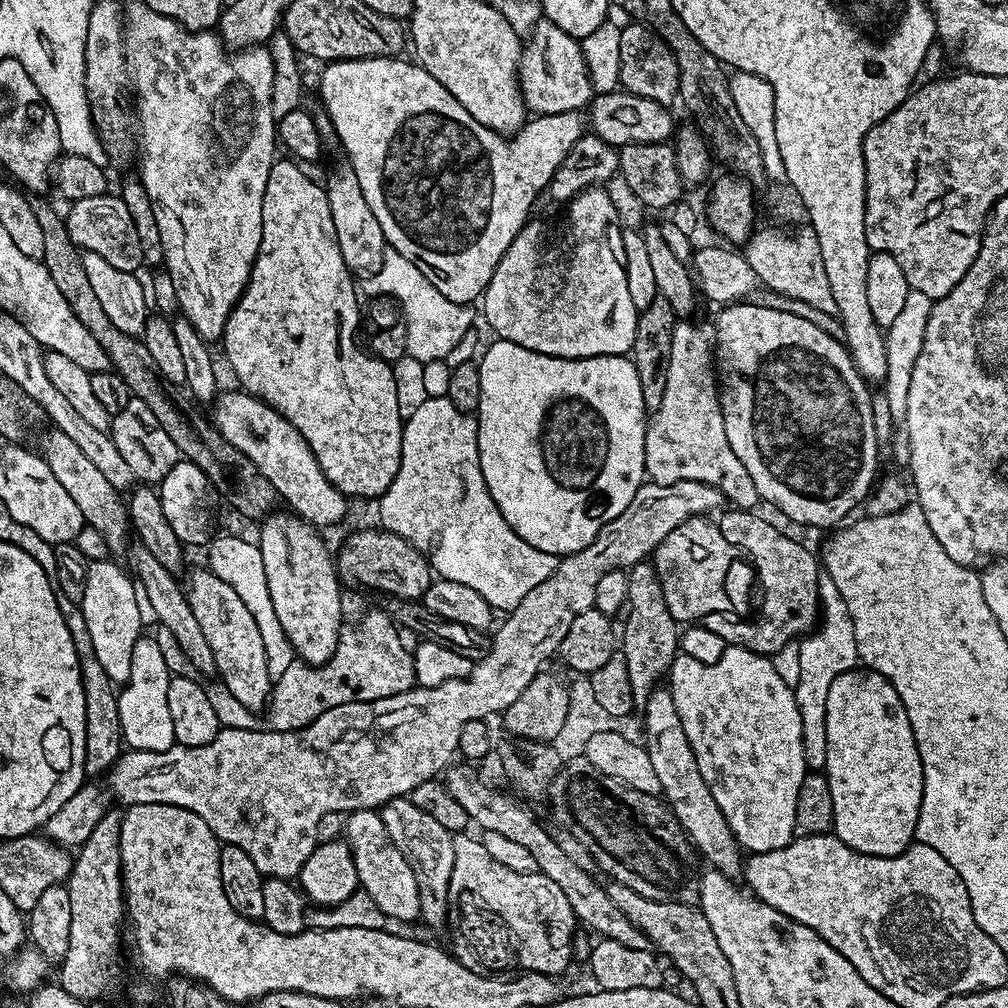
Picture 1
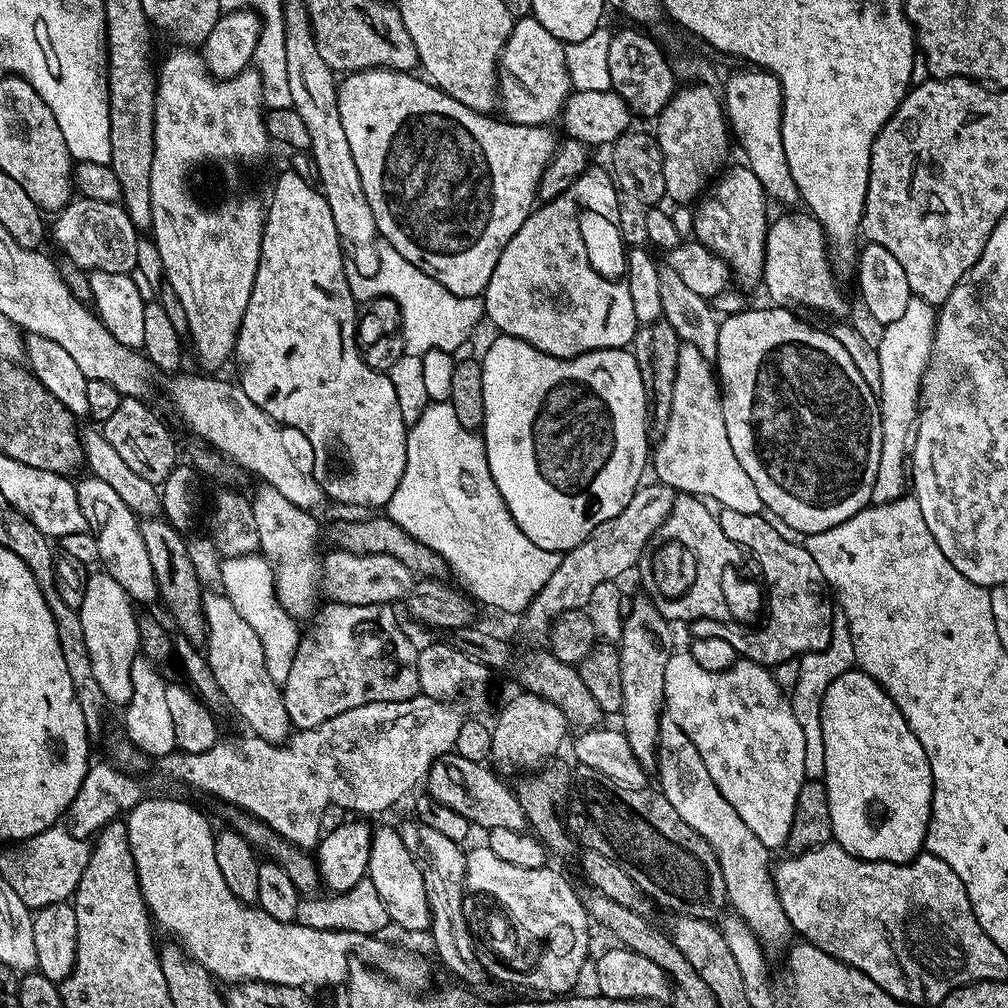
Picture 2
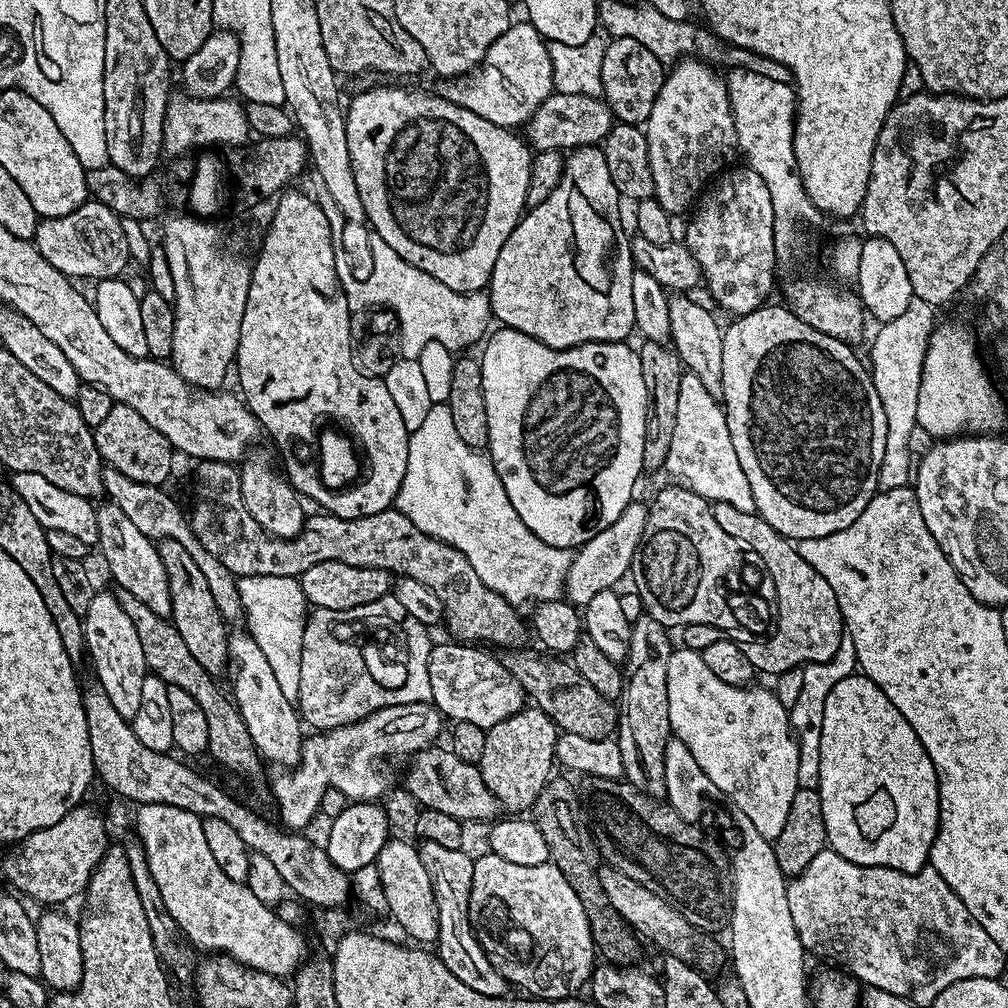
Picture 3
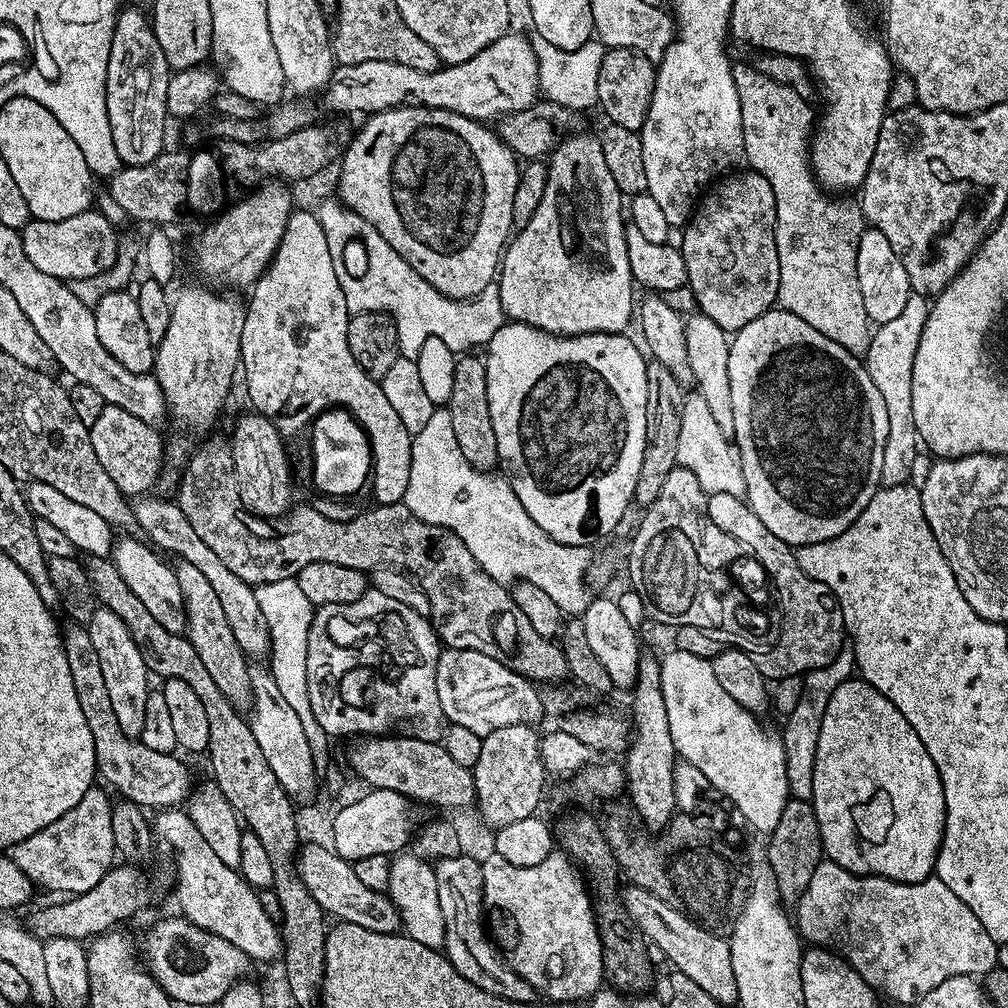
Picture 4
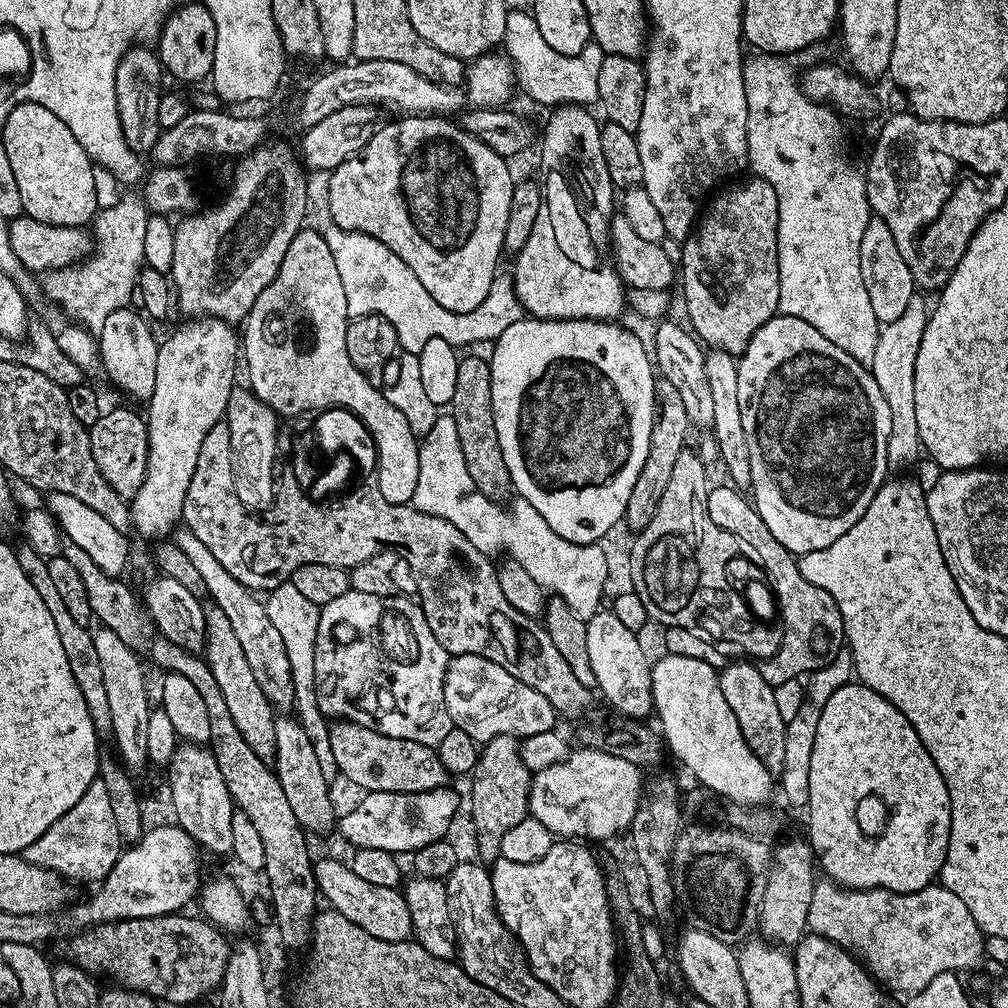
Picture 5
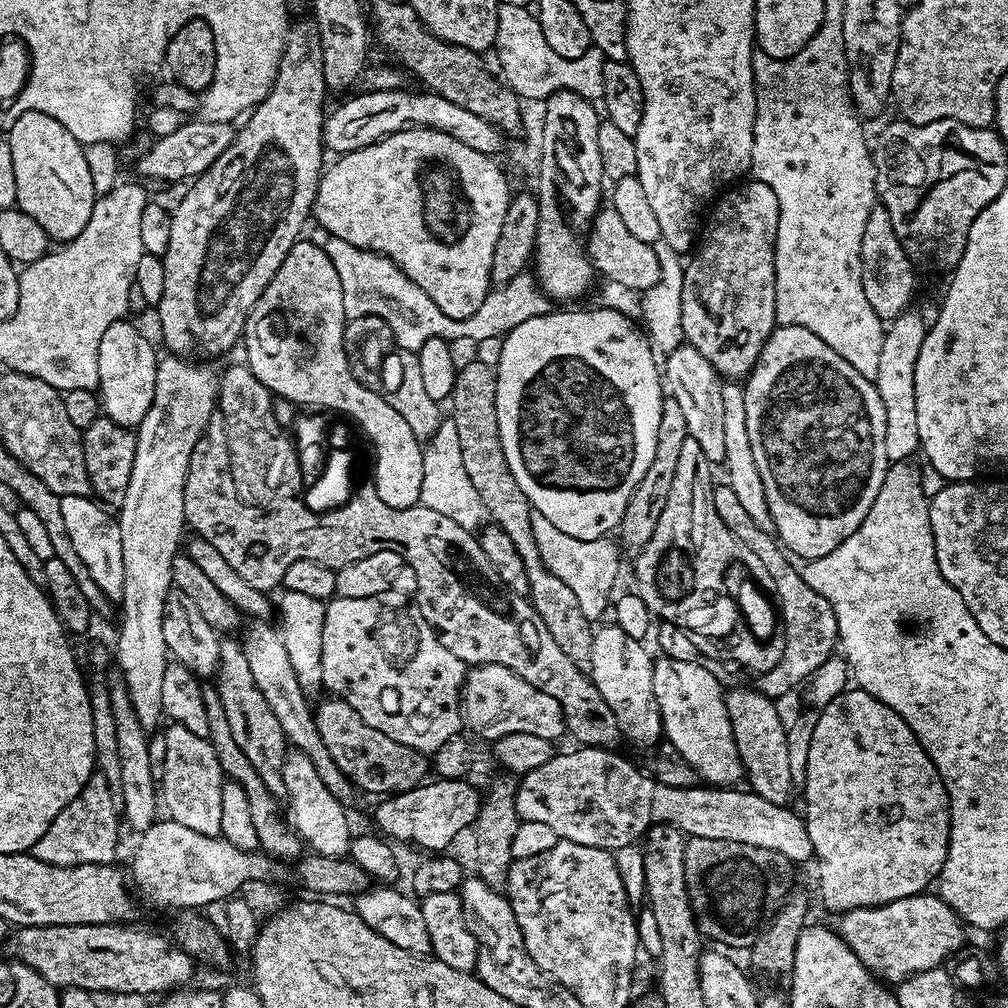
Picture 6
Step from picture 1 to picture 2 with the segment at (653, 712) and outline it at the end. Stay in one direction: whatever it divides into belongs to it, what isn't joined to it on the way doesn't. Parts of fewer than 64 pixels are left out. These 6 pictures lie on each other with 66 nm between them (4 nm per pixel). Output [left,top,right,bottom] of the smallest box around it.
[655,714,790,945]

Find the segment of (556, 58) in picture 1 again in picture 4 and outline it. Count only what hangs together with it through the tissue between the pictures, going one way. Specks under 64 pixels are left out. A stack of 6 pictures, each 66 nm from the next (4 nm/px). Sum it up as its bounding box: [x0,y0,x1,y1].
[322,34,541,122]

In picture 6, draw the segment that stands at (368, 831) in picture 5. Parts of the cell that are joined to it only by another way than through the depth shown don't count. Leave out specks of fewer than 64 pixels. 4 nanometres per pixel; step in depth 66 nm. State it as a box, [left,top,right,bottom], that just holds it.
[374,779,482,852]

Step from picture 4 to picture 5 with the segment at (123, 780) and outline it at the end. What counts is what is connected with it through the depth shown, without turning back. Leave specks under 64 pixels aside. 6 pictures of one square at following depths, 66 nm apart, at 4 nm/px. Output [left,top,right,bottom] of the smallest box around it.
[14,542,111,733]

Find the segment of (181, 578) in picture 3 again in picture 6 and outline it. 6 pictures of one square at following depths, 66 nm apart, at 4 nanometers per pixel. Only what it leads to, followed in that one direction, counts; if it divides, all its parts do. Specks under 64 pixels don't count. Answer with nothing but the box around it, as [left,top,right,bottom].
[214,638,290,798]

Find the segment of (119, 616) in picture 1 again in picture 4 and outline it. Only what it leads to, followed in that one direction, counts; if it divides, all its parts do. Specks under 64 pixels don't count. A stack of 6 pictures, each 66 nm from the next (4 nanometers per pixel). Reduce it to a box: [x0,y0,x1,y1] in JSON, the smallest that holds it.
[87,607,150,738]

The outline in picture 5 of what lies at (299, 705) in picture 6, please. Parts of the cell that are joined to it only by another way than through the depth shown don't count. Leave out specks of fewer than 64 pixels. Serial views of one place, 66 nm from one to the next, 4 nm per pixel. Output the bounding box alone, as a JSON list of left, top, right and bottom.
[174,526,296,709]

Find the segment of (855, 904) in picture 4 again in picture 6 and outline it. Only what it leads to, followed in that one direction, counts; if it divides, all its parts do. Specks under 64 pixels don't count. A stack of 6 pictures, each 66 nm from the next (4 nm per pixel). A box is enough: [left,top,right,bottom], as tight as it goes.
[835,895,965,985]

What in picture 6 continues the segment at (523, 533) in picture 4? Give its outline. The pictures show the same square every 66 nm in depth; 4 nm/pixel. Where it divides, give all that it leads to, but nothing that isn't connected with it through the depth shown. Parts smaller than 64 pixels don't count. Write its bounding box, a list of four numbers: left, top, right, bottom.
[420,418,621,621]

